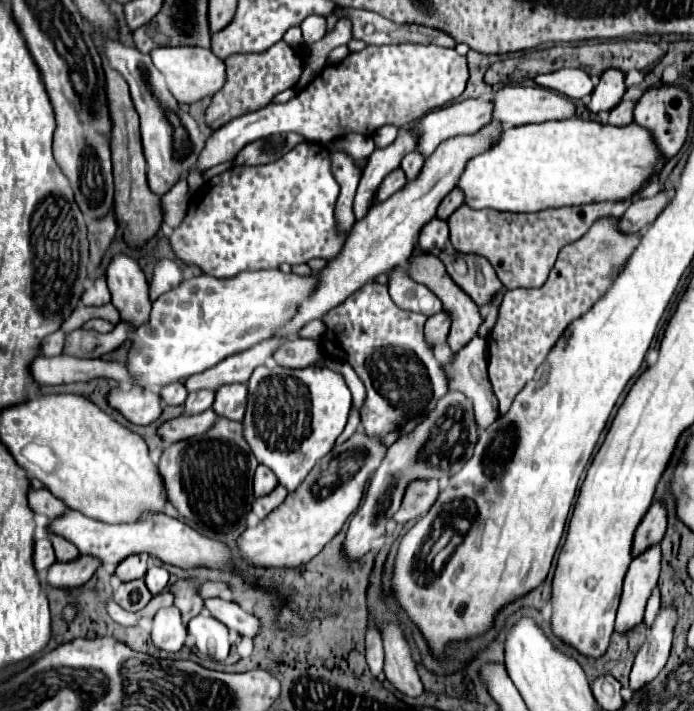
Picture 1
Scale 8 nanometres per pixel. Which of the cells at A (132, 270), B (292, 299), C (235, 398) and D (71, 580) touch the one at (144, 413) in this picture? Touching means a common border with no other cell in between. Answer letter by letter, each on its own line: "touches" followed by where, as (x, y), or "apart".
A: apart
B: touches (145, 388)
C: apart
D: apart

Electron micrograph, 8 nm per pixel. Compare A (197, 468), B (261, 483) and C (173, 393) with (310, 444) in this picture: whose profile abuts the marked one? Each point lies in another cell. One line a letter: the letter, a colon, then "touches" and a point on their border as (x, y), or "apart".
A: touches (248, 444)
B: touches (271, 472)
C: apart

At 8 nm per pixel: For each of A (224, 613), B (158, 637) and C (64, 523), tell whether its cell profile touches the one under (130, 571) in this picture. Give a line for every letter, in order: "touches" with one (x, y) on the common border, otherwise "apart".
A: apart
B: apart
C: touches (135, 553)

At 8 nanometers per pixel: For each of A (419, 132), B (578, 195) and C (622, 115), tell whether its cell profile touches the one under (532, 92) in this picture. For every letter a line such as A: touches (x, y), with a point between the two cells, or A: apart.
A: touches (491, 110)
B: touches (538, 122)
C: apart

